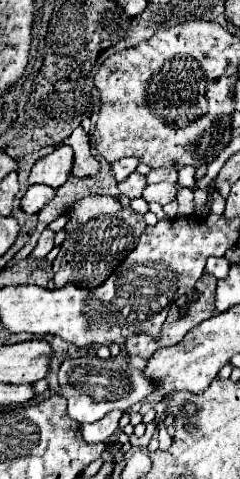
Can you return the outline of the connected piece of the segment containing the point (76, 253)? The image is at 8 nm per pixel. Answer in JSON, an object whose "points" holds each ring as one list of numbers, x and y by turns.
{"points":[[110,195,86,197,72,205,68,209,68,215,72,217,66,225,68,237,62,243,62,251,54,261,56,265,60,265,60,269,54,273,56,287,64,287,68,283,86,289,98,287,128,257,130,249,134,249,138,237,146,229,146,221,142,215,134,213,130,207,124,209,120,201]]}

